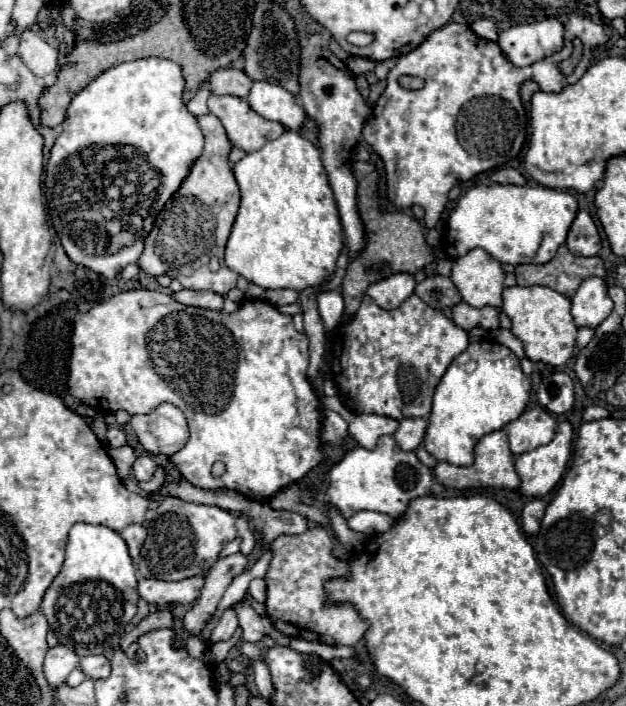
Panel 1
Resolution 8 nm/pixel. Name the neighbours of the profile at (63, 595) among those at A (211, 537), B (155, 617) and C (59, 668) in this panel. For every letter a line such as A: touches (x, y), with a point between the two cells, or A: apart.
A: touches (135, 569)
B: touches (120, 638)
C: touches (71, 649)

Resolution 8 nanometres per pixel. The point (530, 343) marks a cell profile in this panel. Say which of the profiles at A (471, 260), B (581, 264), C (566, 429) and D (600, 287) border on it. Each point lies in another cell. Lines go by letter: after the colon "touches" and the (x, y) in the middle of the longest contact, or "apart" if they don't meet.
A: touches (502, 298)
B: touches (548, 287)
C: apart
D: touches (572, 314)

